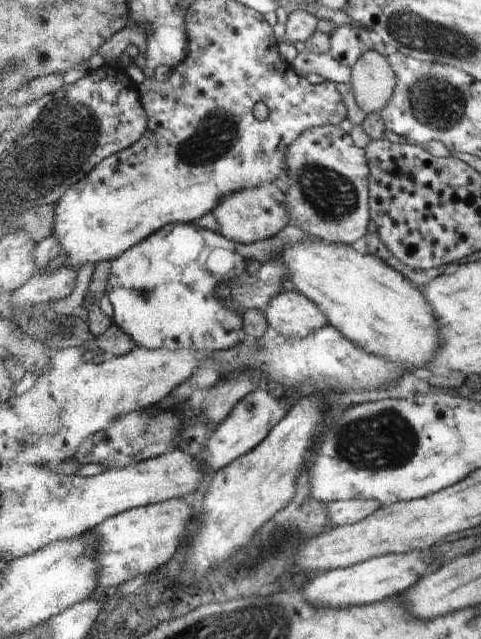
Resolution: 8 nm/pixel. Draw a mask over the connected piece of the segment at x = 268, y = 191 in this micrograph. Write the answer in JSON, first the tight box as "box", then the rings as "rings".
{"box":[214,183,290,248],"rings":[[[262,183],[258,187],[234,191],[220,203],[214,214],[222,235],[232,242],[240,243],[244,248],[247,245],[267,241],[288,227],[290,215],[287,215],[286,199],[275,184]]]}

